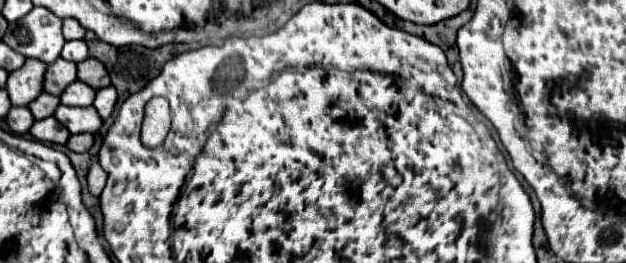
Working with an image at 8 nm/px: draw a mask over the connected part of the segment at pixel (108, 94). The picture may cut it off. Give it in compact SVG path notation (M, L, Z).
M108 86L108 88L98 90L96 100L94 100L94 106L96 106L98 114L102 116L102 120L108 120L108 118L110 118L116 100L118 100L118 92L116 92L114 86Z

